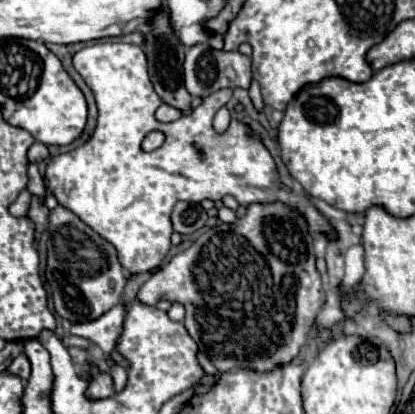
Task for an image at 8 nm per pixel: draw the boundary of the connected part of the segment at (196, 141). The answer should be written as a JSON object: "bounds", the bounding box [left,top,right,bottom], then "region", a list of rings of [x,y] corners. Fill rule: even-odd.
{"bounds":[45,42,339,272],"region":[[[97,42],[81,48],[73,56],[73,66],[97,100],[97,128],[83,146],[49,160],[45,172],[47,188],[61,206],[73,210],[117,248],[119,262],[125,270],[151,272],[161,266],[171,248],[171,210],[177,200],[221,200],[229,194],[243,206],[281,202],[305,216],[307,232],[313,240],[319,234],[339,240],[337,228],[317,210],[311,196],[301,198],[277,182],[273,156],[245,122],[233,118],[223,134],[213,130],[213,116],[229,102],[231,88],[221,88],[205,96],[191,116],[175,122],[159,122],[155,110],[161,106],[161,98],[149,80],[141,46]],[[149,130],[163,130],[167,140],[161,148],[143,152],[141,138]]]}

